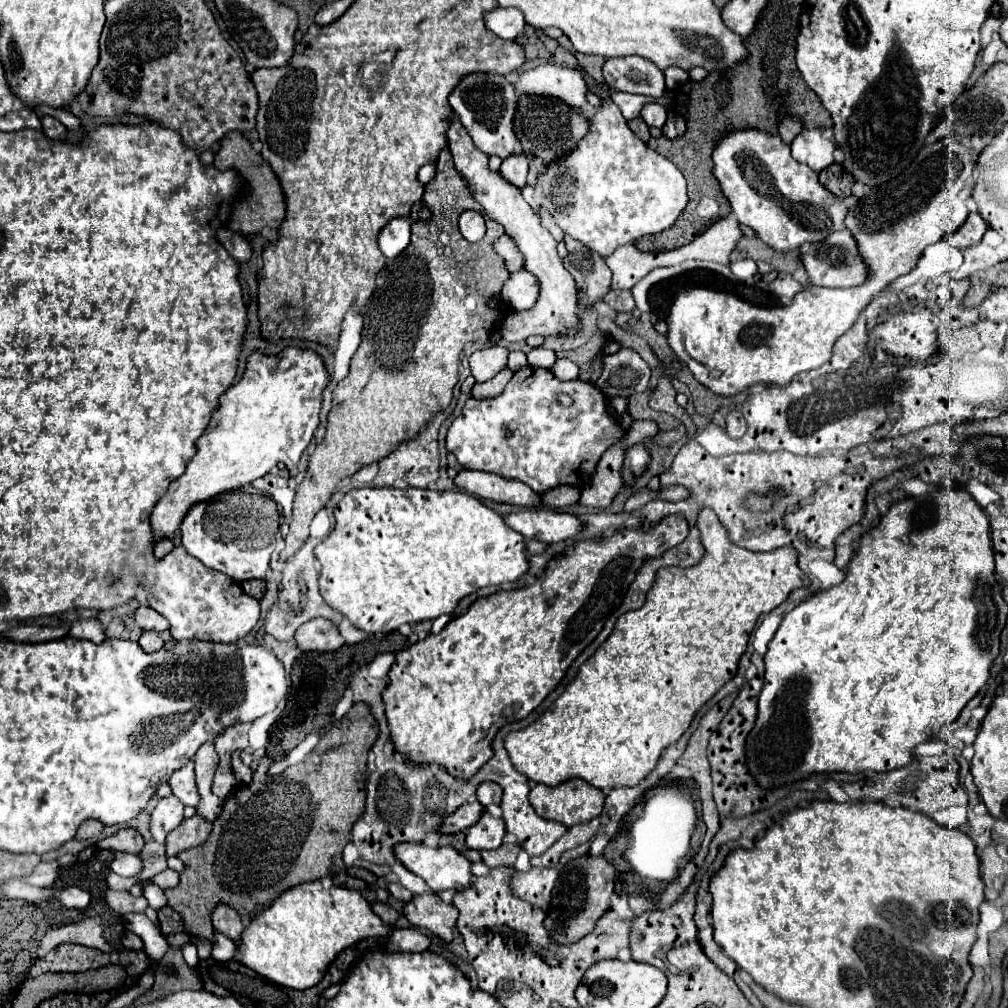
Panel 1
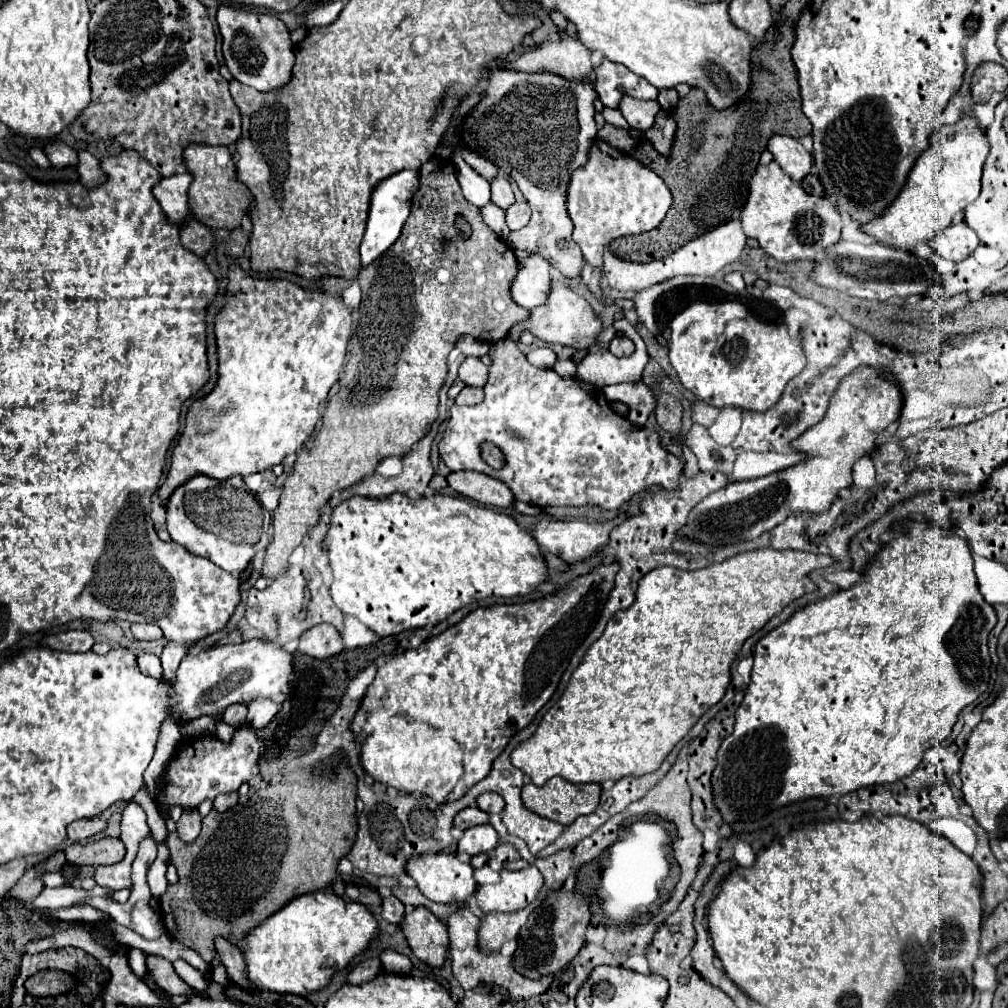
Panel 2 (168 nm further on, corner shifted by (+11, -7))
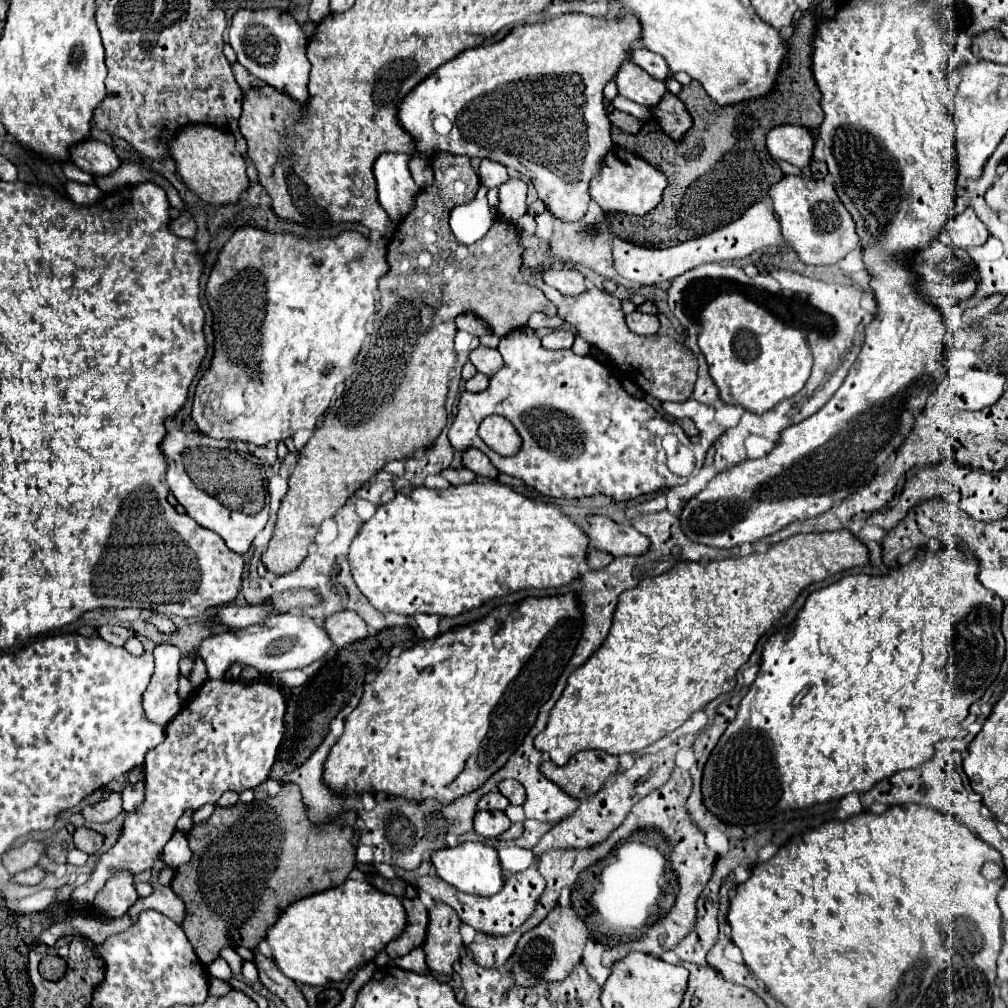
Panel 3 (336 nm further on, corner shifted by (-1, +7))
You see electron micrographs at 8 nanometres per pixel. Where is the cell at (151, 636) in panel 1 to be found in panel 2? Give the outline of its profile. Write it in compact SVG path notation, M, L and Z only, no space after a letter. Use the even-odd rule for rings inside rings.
M143 653L137 657L137 663L139 663L139 669L145 673L145 675L151 675L155 679L161 679L163 677L163 667L161 667L161 661L157 655L151 655L151 653Z

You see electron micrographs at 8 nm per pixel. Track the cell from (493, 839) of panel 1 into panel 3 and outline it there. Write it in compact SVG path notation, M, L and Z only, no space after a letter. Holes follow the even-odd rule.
M479 811L475 815L475 831L481 837L499 837L511 825L503 811Z

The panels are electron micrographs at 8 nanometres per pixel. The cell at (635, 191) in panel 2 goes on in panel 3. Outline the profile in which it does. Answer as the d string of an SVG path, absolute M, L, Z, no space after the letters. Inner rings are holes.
M613 145L611 151L605 155L599 173L591 179L589 193L591 193L591 199L603 209L605 215L625 213L625 215L643 217L659 205L667 185L669 185L669 179L663 175L663 171L659 171L639 155L619 145Z

